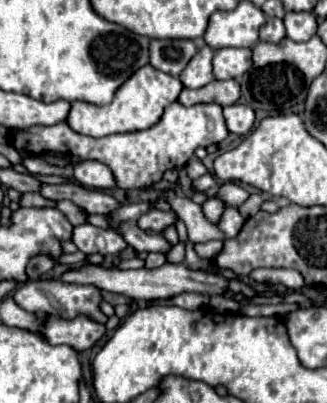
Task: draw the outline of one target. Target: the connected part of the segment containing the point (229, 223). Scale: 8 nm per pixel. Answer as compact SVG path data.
M226 207L224 213L222 213L222 217L220 217L218 223L216 223L216 227L224 233L226 239L236 237L236 235L240 233L242 225L244 225L244 217L242 217L242 215L238 213L238 209L234 209L234 207Z

